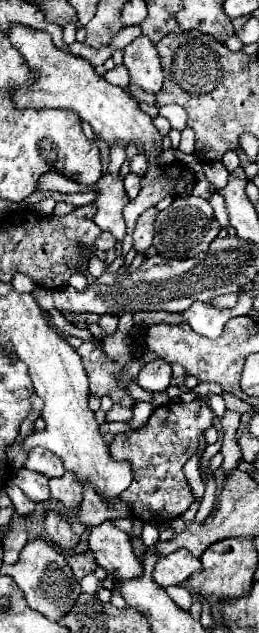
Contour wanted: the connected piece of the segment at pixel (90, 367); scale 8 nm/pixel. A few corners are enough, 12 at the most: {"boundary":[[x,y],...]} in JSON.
{"boundary":[[83,342],[77,354],[89,378],[89,394],[133,406],[115,374],[133,380],[141,362],[121,370],[101,344]]}

